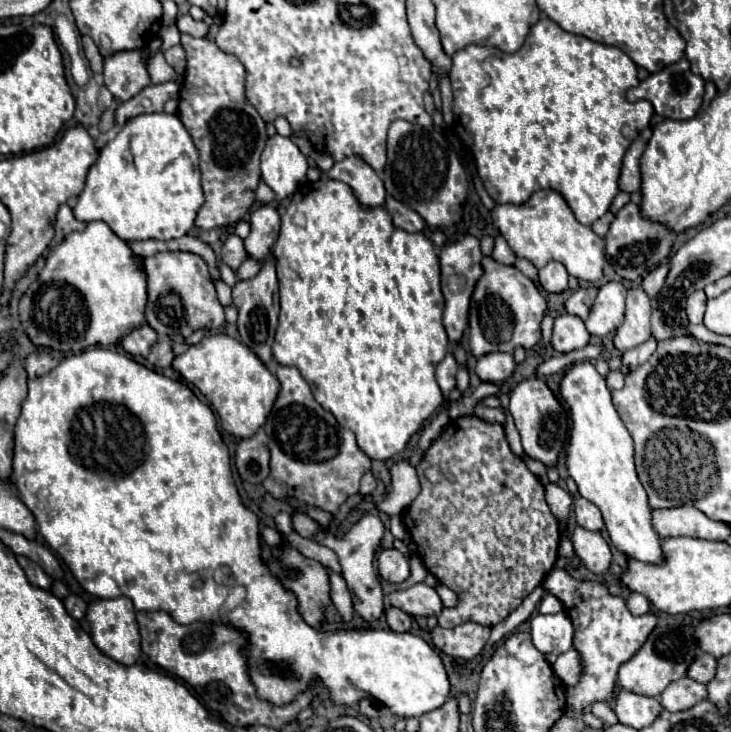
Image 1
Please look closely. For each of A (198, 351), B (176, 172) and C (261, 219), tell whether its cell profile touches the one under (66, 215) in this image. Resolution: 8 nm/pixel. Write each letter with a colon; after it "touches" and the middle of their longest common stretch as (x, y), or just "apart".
A: apart
B: touches (75, 216)
C: apart

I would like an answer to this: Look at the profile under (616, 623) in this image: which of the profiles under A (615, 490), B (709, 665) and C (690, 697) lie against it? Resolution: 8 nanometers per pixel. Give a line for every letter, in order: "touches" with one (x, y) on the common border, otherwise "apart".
A: apart
B: apart
C: apart

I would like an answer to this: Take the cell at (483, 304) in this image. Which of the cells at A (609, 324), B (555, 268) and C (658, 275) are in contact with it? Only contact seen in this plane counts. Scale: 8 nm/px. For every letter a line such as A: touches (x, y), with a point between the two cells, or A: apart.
A: apart
B: touches (541, 288)
C: apart

